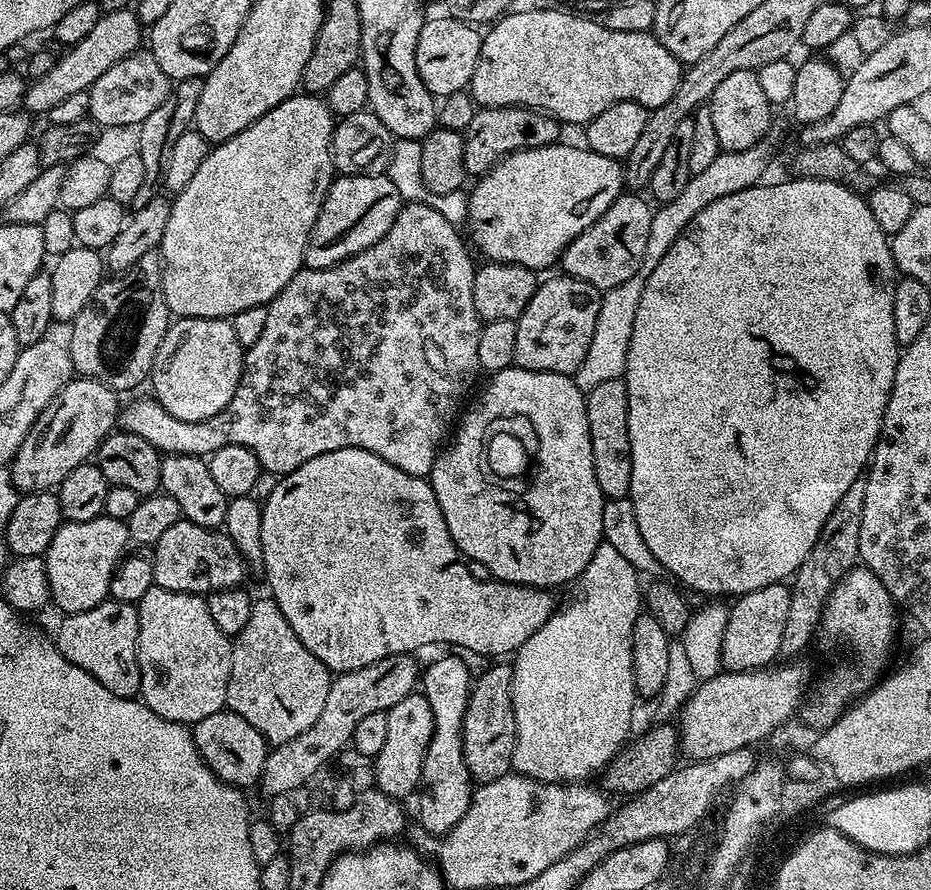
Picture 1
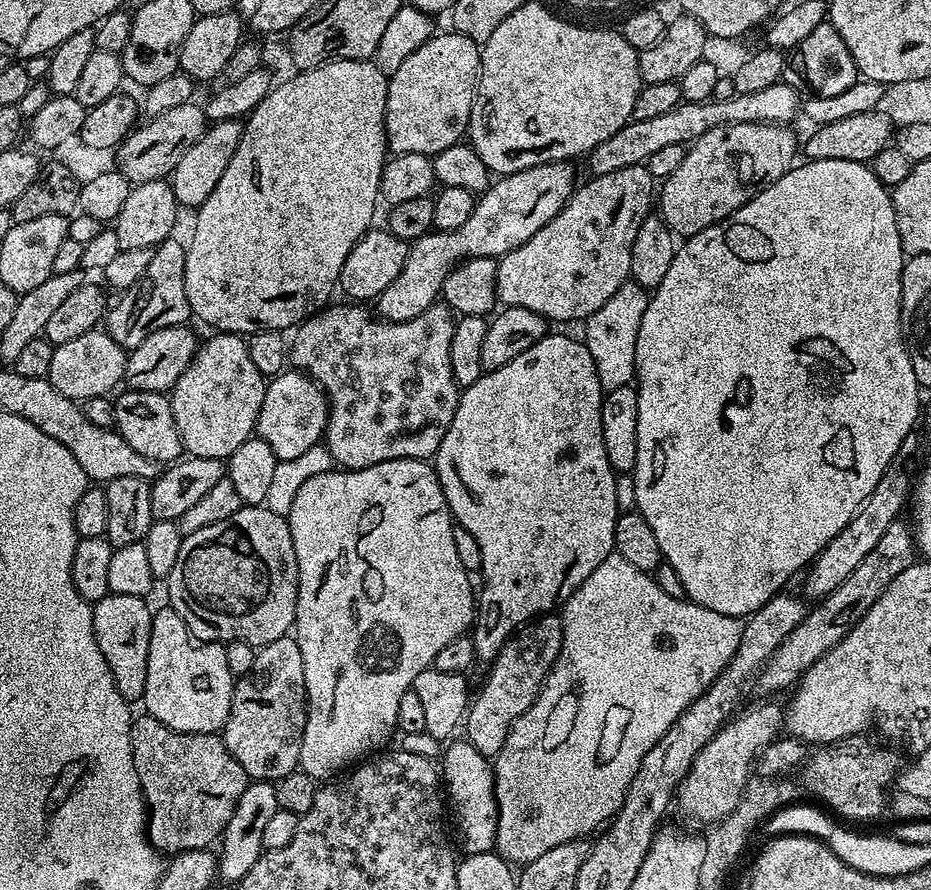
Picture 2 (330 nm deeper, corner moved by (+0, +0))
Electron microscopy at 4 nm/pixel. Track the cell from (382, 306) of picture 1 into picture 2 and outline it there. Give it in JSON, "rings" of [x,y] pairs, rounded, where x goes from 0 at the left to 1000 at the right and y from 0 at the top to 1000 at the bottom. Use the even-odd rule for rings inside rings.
{"rings":[[[387,339],[358,340],[331,356],[313,374],[311,378],[311,409],[319,418],[325,418],[336,429],[348,437],[352,447],[352,484],[350,487],[350,502],[354,506],[358,518],[366,527],[377,528],[402,524],[406,519],[419,519],[420,517],[453,517],[459,518],[467,513],[470,501],[475,501],[475,492],[479,492],[479,483],[483,483],[483,474],[488,474],[488,461],[494,454],[495,437],[490,431],[488,416],[483,407],[483,384],[488,380],[488,366],[490,360],[488,352],[480,342],[469,339],[464,342],[449,357],[440,357],[440,362],[419,362],[409,360],[407,354],[394,351],[392,343]]]}

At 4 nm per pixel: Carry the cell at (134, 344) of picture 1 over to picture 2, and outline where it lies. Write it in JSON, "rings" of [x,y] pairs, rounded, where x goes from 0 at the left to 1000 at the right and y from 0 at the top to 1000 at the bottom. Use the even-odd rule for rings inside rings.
{"rings":[[[182,267],[168,275],[165,290],[157,308],[144,321],[132,329],[129,338],[121,340],[114,351],[114,371],[127,389],[141,393],[149,389],[165,371],[174,371],[192,364],[201,365],[204,360],[200,335],[200,279],[189,267]]]}

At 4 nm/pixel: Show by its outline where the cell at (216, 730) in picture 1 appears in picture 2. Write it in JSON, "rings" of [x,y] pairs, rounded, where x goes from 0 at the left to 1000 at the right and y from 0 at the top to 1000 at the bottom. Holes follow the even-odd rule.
{"rings":[[[150,802],[142,810],[142,819],[137,826],[137,831],[142,836],[144,865],[148,870],[150,890],[155,894],[159,915],[159,944],[164,953],[176,960],[188,960],[202,955],[214,957],[231,949],[241,937],[243,924],[247,924],[247,915],[251,915],[251,906],[256,906],[256,897],[260,897],[260,888],[264,888],[264,883],[269,880],[264,865],[260,865],[260,861],[256,861],[256,856],[251,856],[251,847],[247,847],[247,843],[243,843],[240,830],[230,822],[192,822],[191,820],[183,820],[183,816],[170,811],[164,804]]]}

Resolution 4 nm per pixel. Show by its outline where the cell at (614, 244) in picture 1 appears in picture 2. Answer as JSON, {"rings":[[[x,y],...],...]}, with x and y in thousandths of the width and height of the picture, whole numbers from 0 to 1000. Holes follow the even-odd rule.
{"rings":[[[686,184],[685,187],[672,187],[668,191],[660,191],[660,196],[647,196],[633,201],[633,203],[633,207],[625,208],[626,206],[624,206],[615,215],[613,222],[604,231],[600,240],[595,245],[591,245],[591,249],[586,249],[586,254],[582,254],[582,258],[578,258],[578,263],[574,263],[574,267],[561,272],[561,276],[556,276],[552,281],[545,283],[542,288],[536,289],[533,298],[533,336],[538,343],[547,346],[574,348],[574,353],[583,355],[590,362],[596,362],[596,360],[623,360],[622,362],[627,362],[638,353],[638,348],[642,348],[642,344],[648,344],[655,336],[655,330],[660,330],[660,326],[664,326],[669,319],[676,318],[677,281],[681,276],[685,254],[690,254],[692,246],[698,242],[699,234],[696,233],[699,229],[701,233],[702,229],[702,203],[700,197],[697,196],[692,184]]]}

